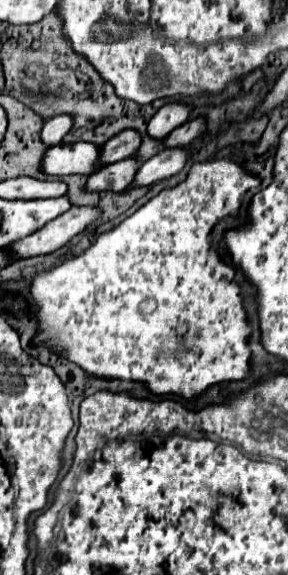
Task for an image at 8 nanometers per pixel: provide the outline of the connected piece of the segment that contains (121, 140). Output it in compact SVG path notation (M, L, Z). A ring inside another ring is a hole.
M127 129L127 131L111 137L111 141L107 141L107 145L103 145L103 165L131 157L139 151L139 147L141 147L141 133L135 129Z

